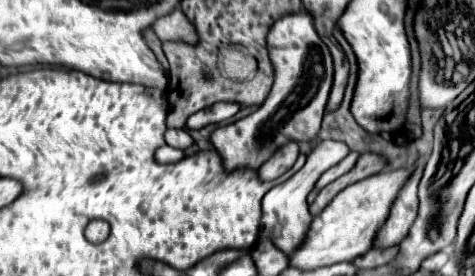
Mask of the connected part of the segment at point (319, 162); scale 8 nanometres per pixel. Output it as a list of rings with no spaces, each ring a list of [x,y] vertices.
[[[322,140],[320,144],[316,144],[316,148],[308,154],[306,164],[286,182],[274,186],[262,200],[262,230],[260,230],[260,238],[270,238],[282,252],[292,254],[294,250],[298,250],[298,246],[304,242],[308,228],[312,224],[312,214],[308,212],[308,204],[306,204],[306,196],[310,194],[310,190],[314,188],[316,180],[334,164],[338,164],[342,158],[346,158],[350,152],[350,148],[344,142],[334,142],[334,140]]]

